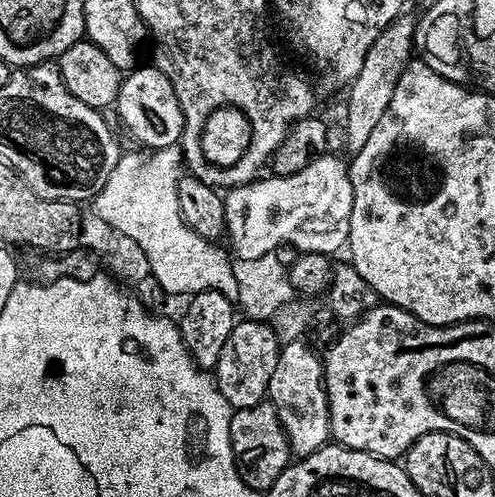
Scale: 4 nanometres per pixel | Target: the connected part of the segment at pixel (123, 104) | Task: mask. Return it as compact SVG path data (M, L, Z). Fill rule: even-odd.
M147 64L131 70L121 80L114 110L119 117L119 124L125 125L129 135L138 144L145 145L145 150L170 149L179 142L184 133L182 107L178 103L178 95L174 95L170 79L166 79L166 75L162 75L155 64Z

